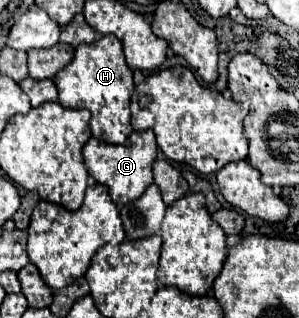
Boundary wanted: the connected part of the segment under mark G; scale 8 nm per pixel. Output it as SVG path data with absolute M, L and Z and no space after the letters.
M152 130L144 132L132 132L126 144L106 144L102 140L90 138L88 144L82 150L84 164L88 174L98 182L104 184L110 190L112 202L116 206L124 206L126 202L132 202L144 194L144 190L152 184L152 162L158 154L158 144Z

